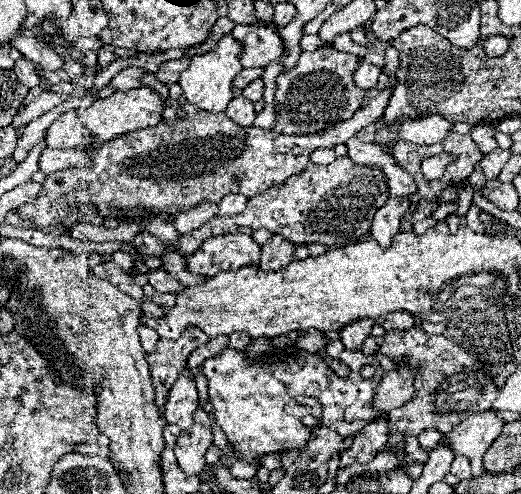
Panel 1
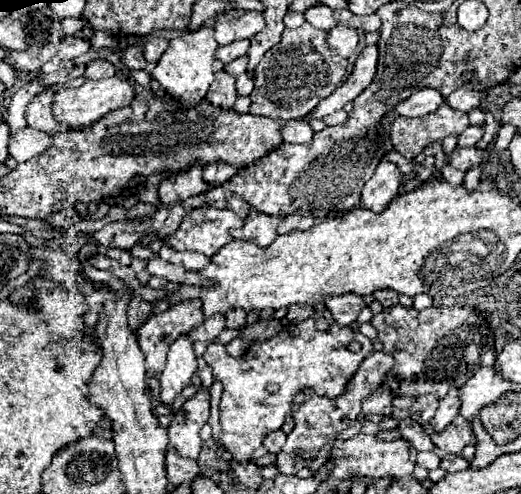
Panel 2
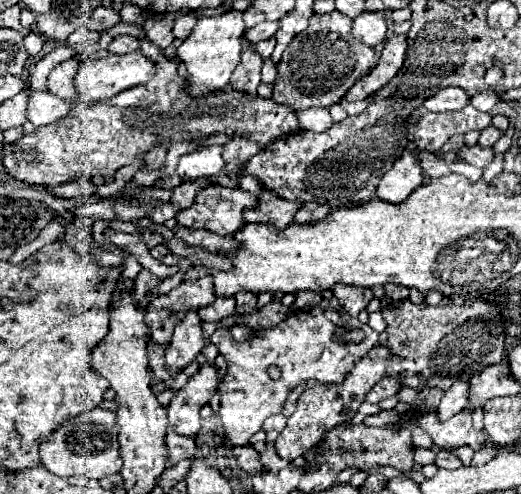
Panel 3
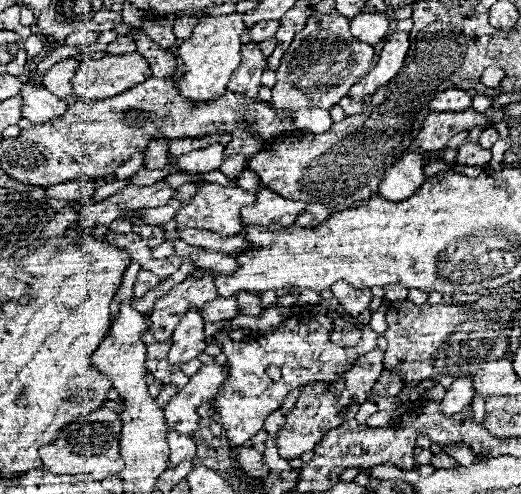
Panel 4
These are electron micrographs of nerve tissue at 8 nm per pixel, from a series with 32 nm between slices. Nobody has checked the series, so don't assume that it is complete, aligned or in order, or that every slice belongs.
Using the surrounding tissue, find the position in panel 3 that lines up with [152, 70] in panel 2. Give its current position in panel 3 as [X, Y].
[178, 47]

